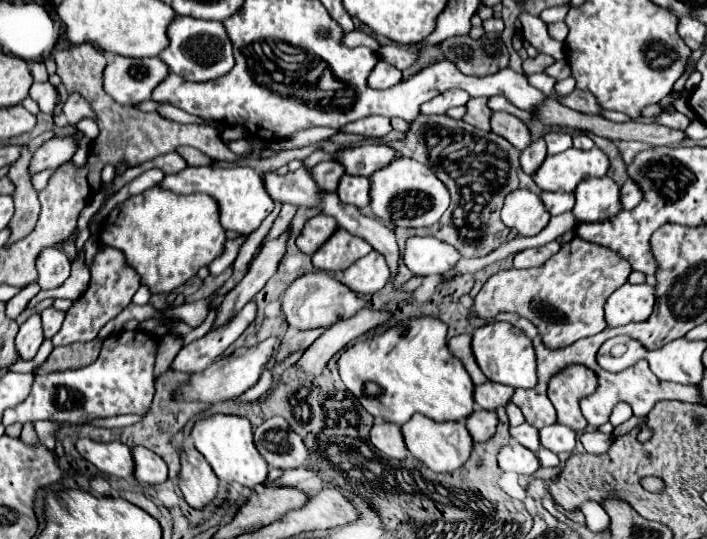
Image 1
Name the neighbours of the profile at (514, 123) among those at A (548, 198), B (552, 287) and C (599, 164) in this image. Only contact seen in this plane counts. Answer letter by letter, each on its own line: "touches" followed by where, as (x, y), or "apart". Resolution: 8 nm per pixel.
A: apart
B: apart
C: apart

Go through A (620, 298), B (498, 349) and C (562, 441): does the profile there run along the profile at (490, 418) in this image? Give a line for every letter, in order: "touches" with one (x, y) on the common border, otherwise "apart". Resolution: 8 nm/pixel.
A: apart
B: apart
C: apart

